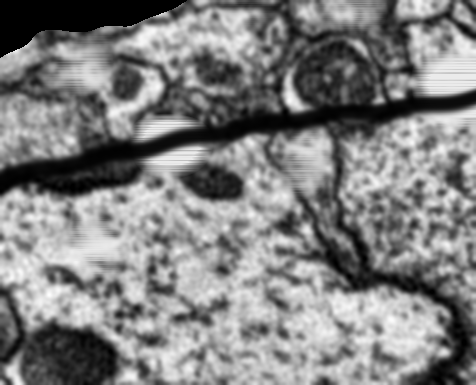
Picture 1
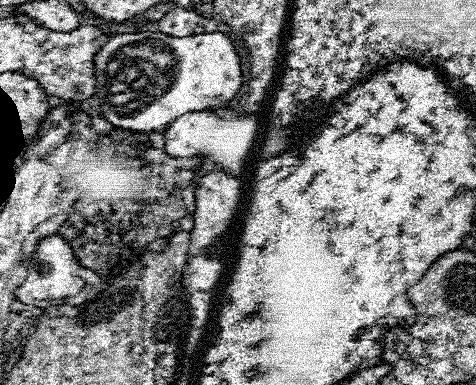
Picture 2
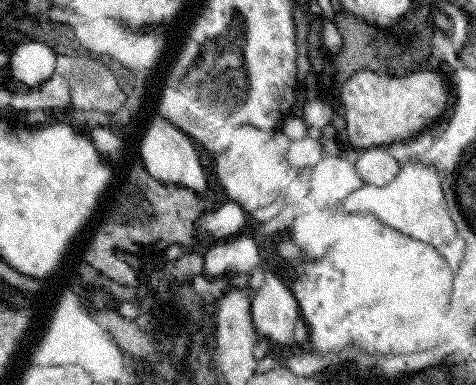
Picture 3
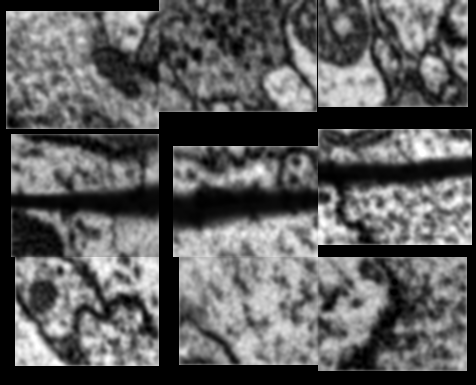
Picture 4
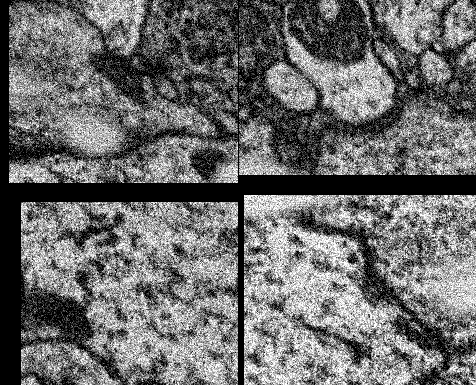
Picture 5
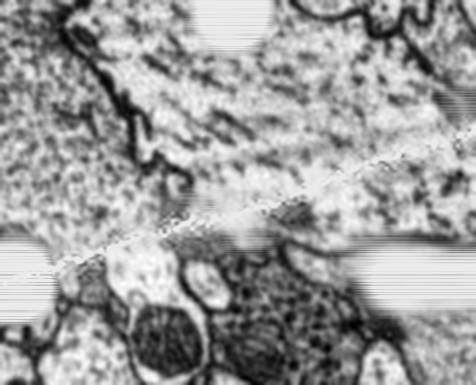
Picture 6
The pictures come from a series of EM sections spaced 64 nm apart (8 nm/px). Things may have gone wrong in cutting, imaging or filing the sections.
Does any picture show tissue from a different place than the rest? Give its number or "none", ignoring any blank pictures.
3

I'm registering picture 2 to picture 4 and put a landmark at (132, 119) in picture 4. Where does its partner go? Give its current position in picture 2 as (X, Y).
(164, 291)

